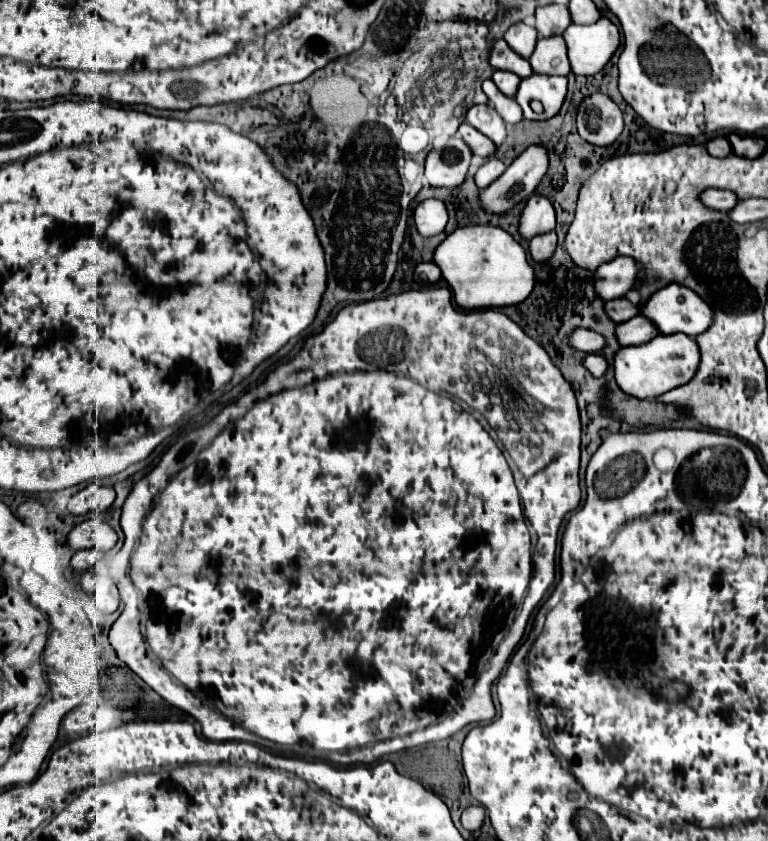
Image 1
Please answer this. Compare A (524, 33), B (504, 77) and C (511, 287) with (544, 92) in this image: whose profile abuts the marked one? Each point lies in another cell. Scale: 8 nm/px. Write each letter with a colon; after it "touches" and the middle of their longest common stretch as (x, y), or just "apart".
A: apart
B: touches (517, 87)
C: apart

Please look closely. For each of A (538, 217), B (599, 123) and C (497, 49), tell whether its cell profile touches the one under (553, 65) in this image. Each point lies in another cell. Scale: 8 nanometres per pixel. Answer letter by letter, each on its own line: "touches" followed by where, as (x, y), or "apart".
A: apart
B: apart
C: touches (530, 65)

